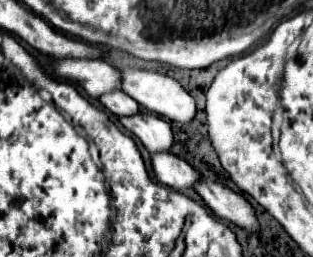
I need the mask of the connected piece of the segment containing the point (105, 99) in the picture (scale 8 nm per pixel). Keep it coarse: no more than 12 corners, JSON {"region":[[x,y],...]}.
{"region":[[114,89],[100,103],[114,115],[134,115],[138,103]]}

